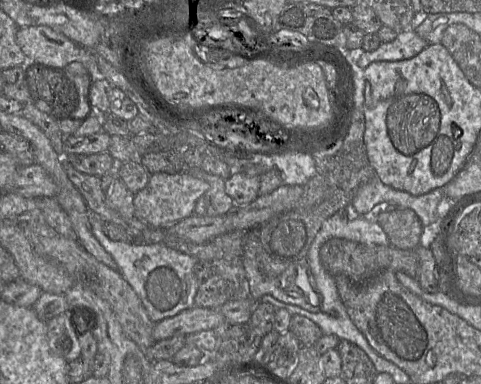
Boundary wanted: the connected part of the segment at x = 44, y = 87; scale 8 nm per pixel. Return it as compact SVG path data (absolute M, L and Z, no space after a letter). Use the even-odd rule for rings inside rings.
M71 62L63 72L37 63L25 66L25 76L31 101L42 112L61 119L78 119L84 121L94 112L89 100L89 90L92 84L87 69L80 62Z

